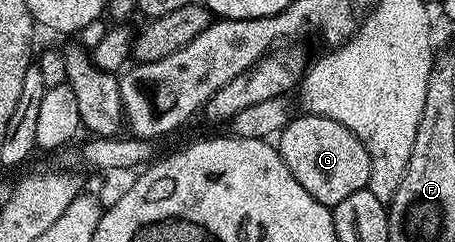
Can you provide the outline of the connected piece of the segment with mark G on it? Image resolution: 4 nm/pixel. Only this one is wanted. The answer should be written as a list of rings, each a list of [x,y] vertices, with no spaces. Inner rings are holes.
[[[301,113],[285,124],[278,135],[278,149],[286,168],[324,206],[336,206],[346,196],[365,189],[370,180],[370,154],[361,140],[340,123],[320,115]]]

